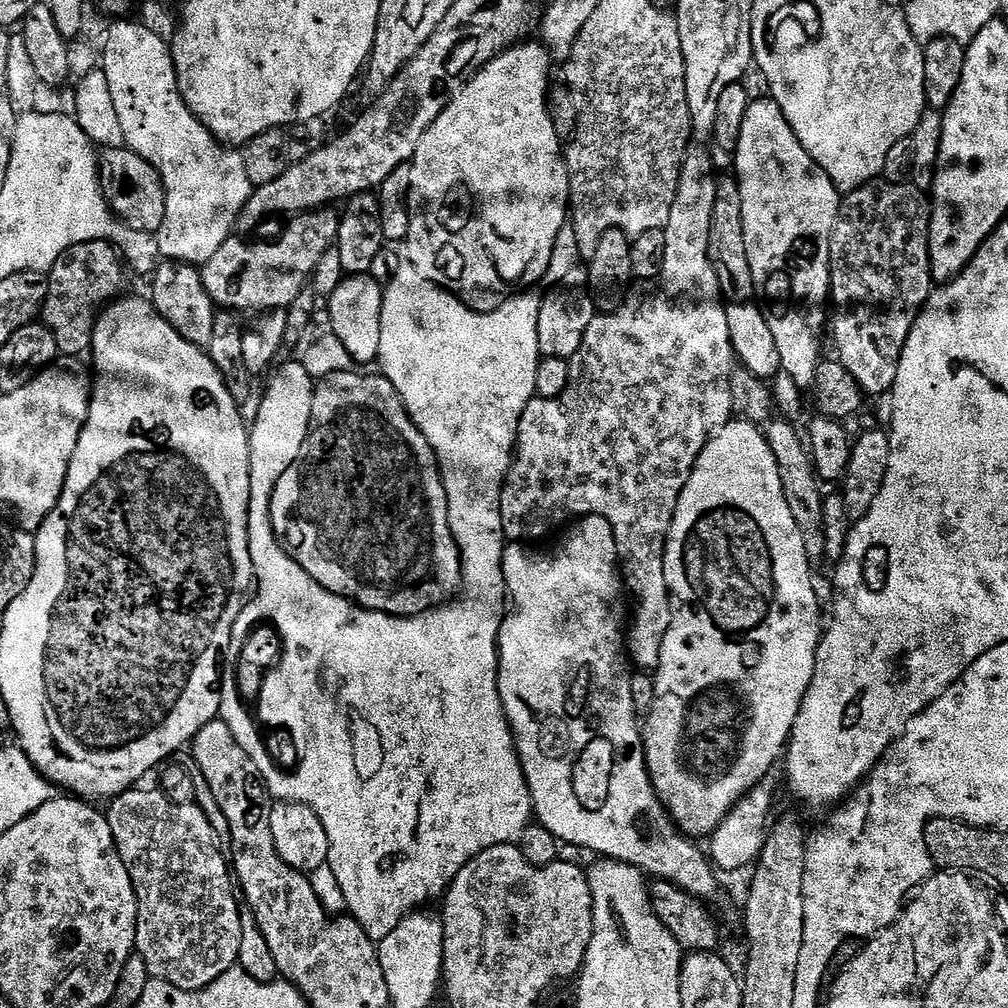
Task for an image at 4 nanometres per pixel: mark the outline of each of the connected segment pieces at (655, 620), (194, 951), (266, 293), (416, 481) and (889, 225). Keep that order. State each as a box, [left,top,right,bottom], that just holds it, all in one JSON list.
[[500,151,734,670],[106,790,242,992],[200,210,340,314],[270,371,460,616],[828,178,934,397]]

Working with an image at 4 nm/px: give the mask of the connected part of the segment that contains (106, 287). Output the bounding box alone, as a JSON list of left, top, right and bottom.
[42,240,124,356]

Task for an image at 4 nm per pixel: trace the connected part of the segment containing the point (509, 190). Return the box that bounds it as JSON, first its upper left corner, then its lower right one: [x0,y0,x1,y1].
[406,42,570,312]

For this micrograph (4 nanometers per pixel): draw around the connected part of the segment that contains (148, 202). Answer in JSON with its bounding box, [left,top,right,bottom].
[98,147,166,234]

